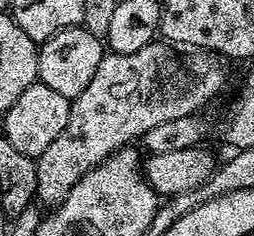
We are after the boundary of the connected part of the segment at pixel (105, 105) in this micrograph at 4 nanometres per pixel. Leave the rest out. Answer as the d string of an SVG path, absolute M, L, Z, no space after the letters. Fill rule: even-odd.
M155 40L144 48L136 48L136 52L103 53L100 68L96 68L96 76L92 76L88 88L84 88L84 92L80 92L80 96L71 101L68 124L64 124L64 132L60 132L60 136L56 136L56 140L52 140L52 144L48 144L48 148L44 148L44 152L36 160L36 198L43 207L58 206L66 199L70 189L110 154L137 143L142 135L160 124L197 115L201 106L208 105L225 88L227 63L219 55L209 52L182 52L177 58L174 50L173 45Z

